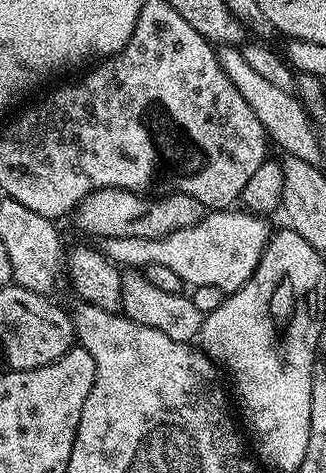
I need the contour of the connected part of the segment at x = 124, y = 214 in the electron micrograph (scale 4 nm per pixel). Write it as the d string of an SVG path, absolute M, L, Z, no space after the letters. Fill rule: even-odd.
M95 190L88 198L84 198L75 208L73 221L83 234L91 238L164 238L183 228L189 228L202 220L205 207L193 196L184 194L168 194L159 196L156 202L147 201L142 194L129 193L127 190Z

